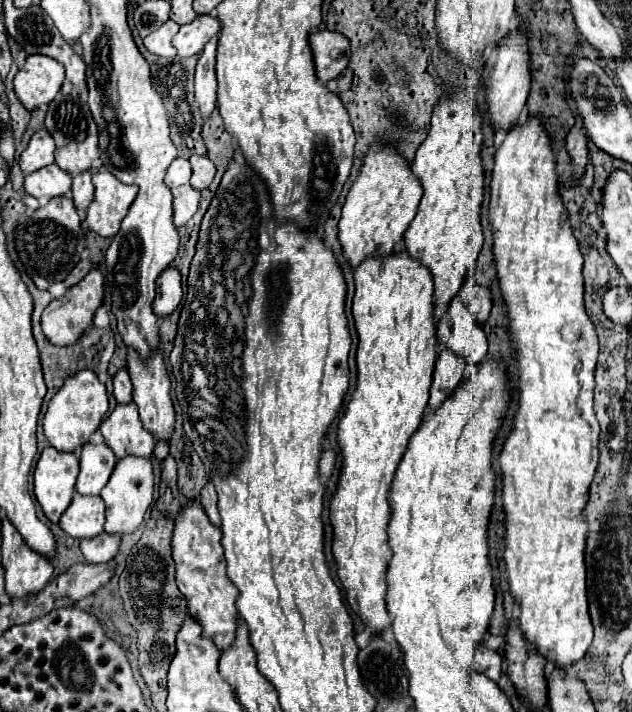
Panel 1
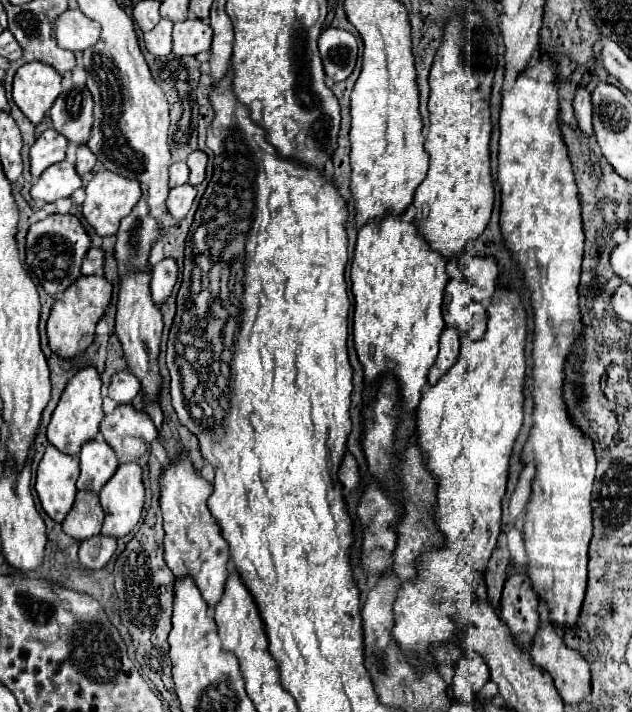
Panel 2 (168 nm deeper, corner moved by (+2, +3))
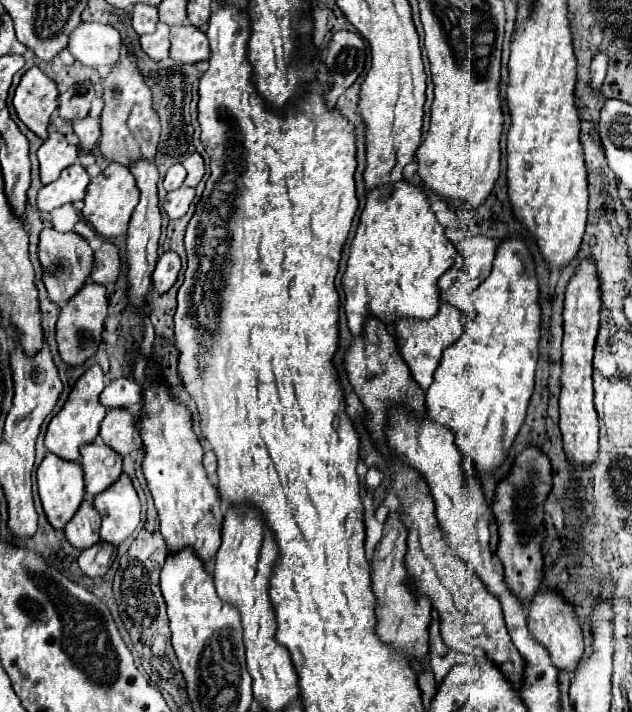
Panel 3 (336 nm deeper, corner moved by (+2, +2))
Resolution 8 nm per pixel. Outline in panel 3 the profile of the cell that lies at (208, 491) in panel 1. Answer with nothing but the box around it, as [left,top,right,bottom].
[204,450,216,482]

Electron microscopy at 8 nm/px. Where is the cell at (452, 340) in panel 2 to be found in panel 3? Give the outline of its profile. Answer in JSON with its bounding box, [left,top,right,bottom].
[394,302,464,390]

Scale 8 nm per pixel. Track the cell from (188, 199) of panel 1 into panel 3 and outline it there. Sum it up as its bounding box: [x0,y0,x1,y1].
[162,186,194,220]

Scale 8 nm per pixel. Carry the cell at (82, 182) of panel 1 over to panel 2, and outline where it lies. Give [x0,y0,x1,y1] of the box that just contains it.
[76,145,96,175]

